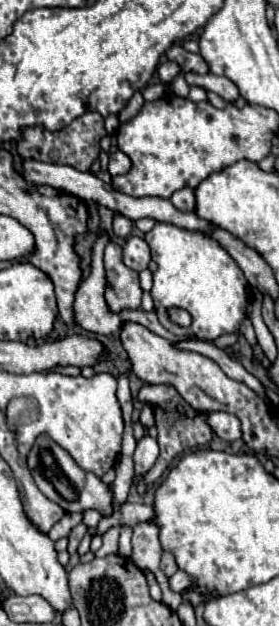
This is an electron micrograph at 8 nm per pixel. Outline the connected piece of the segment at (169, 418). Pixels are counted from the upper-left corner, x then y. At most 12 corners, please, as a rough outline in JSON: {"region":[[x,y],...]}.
{"region":[[172,386],[138,396],[156,408],[160,456],[138,492],[184,450],[206,446],[212,430]]}

